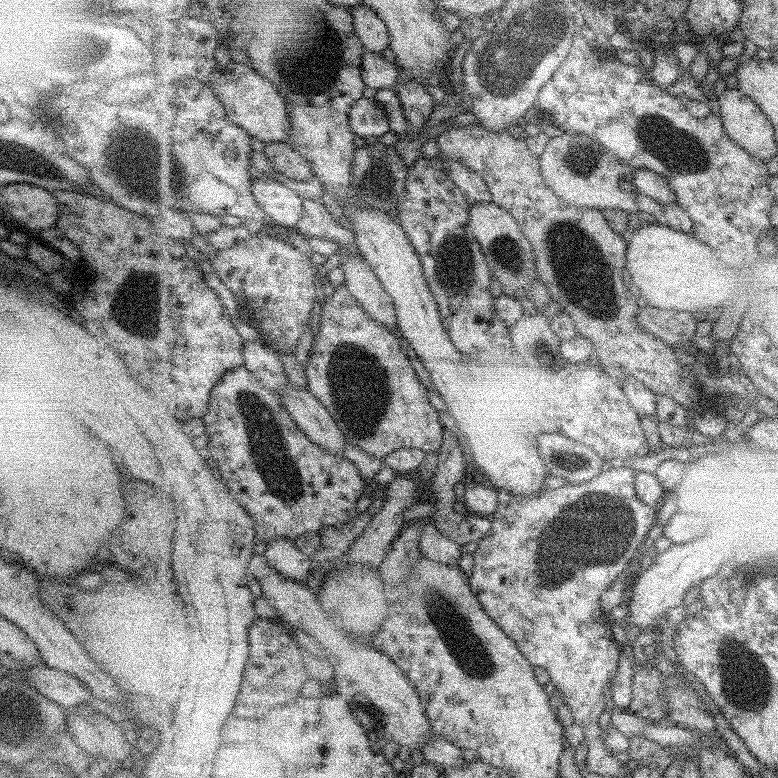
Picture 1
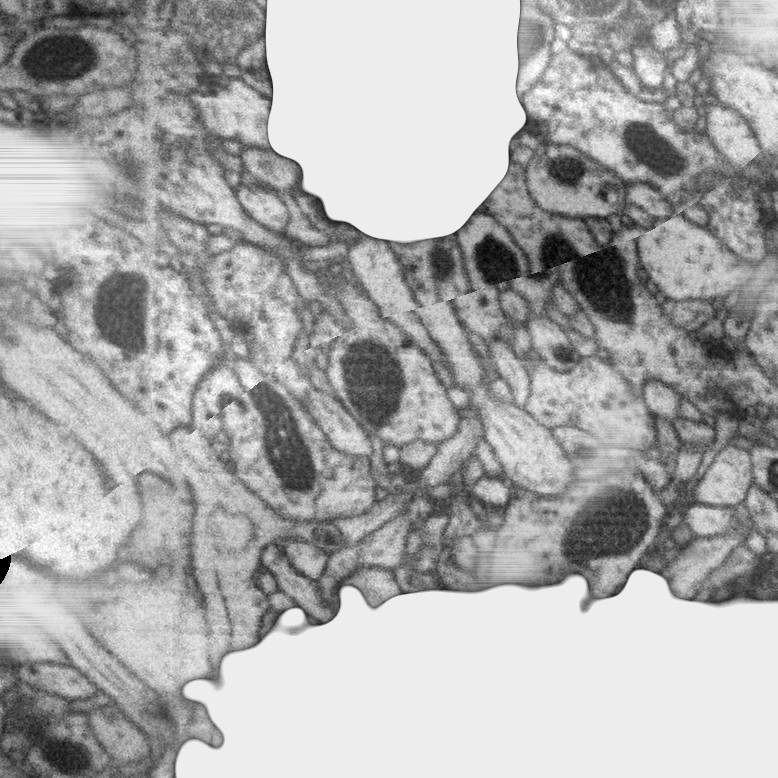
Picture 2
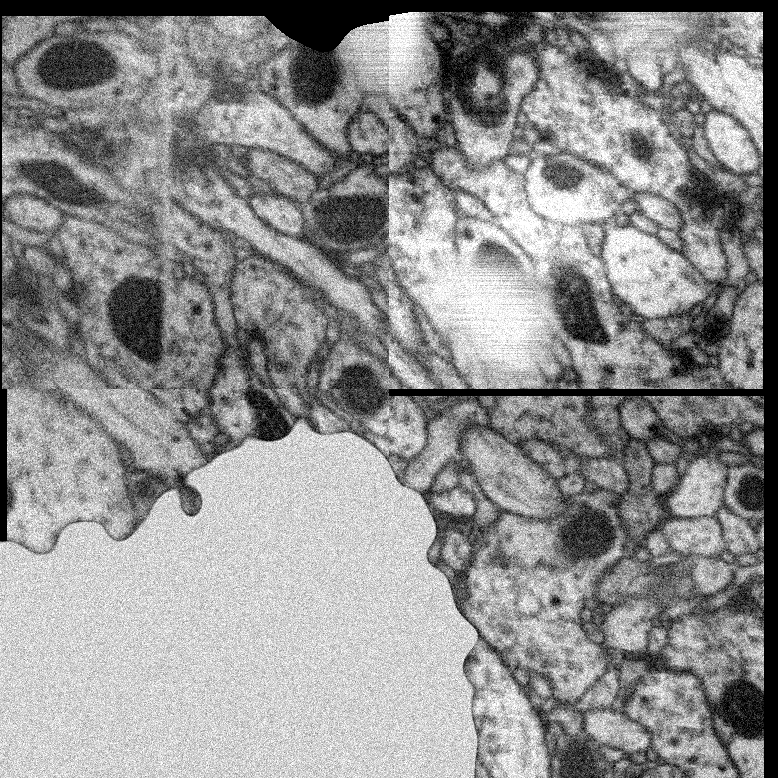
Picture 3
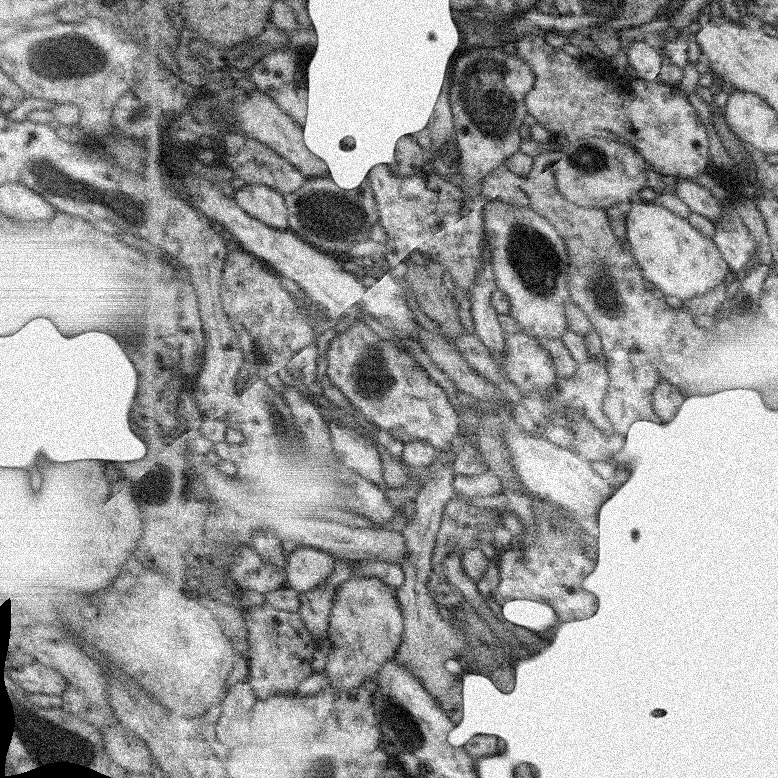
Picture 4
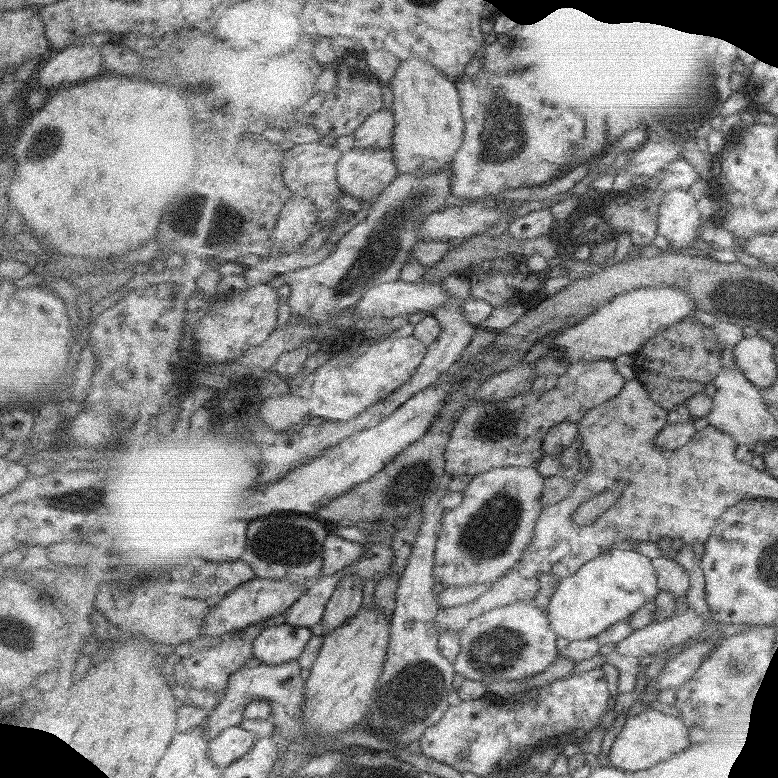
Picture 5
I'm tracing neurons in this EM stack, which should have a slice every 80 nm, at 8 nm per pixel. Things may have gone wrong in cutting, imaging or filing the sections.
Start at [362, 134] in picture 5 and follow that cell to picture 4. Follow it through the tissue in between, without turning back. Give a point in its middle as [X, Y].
[317, 607]

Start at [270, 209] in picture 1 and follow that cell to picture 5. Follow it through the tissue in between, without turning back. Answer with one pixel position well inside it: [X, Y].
[220, 542]

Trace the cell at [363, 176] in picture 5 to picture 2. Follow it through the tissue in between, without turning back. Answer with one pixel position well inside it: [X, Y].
[311, 561]

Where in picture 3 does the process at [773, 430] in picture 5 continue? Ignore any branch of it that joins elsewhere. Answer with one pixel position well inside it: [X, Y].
[702, 493]

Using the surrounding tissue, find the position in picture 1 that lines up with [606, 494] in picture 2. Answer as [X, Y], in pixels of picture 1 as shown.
[591, 501]

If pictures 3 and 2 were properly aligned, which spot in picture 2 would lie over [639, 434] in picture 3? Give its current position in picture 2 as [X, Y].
[669, 421]

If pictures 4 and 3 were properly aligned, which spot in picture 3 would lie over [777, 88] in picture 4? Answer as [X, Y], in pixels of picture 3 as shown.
[749, 108]

